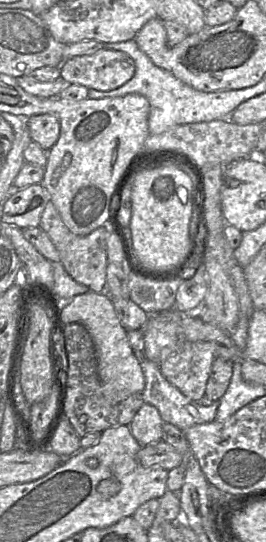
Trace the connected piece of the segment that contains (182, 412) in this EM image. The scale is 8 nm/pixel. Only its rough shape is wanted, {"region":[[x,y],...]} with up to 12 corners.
{"region":[[127,331],[145,377],[143,401],[184,431],[215,421],[219,401],[202,406],[146,357],[143,331]]}

